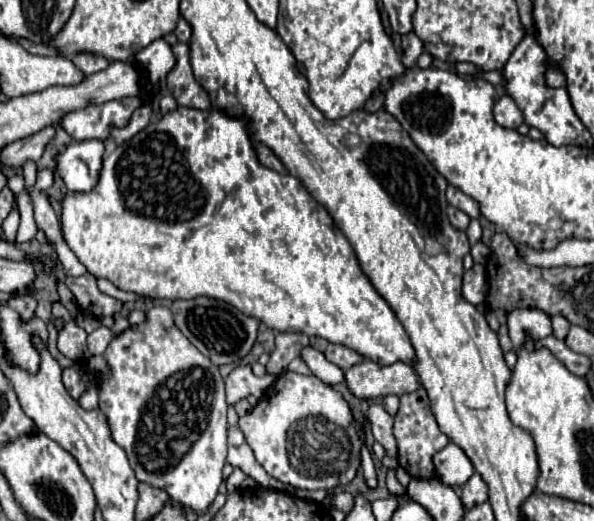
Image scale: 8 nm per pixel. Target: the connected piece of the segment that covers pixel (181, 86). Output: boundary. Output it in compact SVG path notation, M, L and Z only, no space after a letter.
M177 42L172 46L172 51L176 57L175 69L167 75L165 87L171 95L177 99L179 105L189 107L189 109L199 109L199 111L209 111L209 97L203 91L203 87L195 81L191 65L189 65L189 45Z

